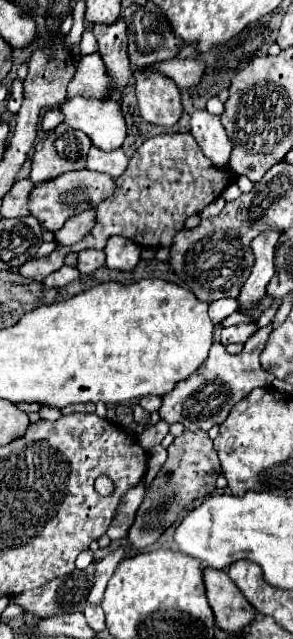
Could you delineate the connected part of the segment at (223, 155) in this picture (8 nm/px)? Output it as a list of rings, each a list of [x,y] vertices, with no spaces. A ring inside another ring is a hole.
[[[200,109],[192,115],[190,127],[192,127],[190,133],[194,135],[196,143],[204,151],[204,155],[208,159],[212,159],[214,165],[218,165],[218,167],[226,165],[230,159],[232,143],[226,137],[226,131],[220,123],[220,117],[210,115],[206,109]]]

